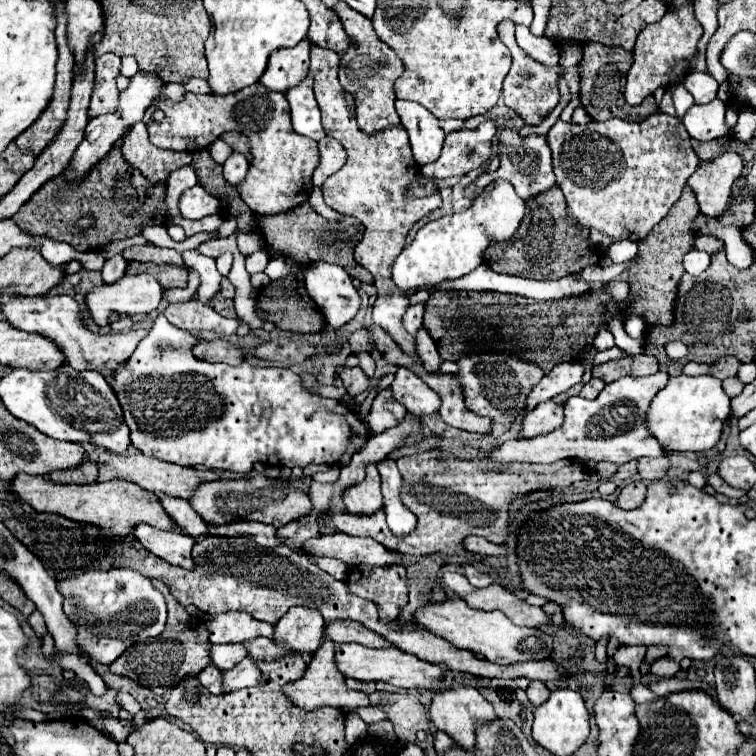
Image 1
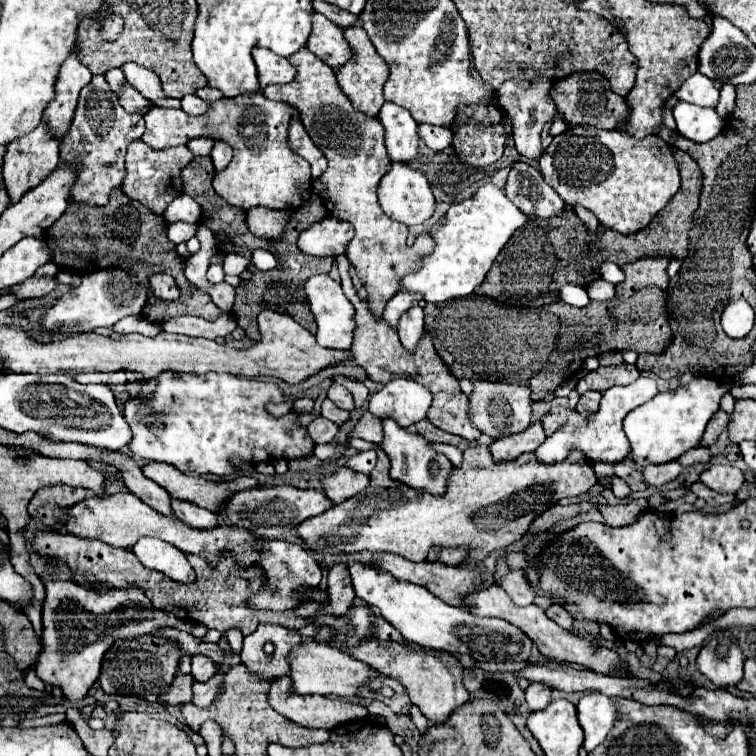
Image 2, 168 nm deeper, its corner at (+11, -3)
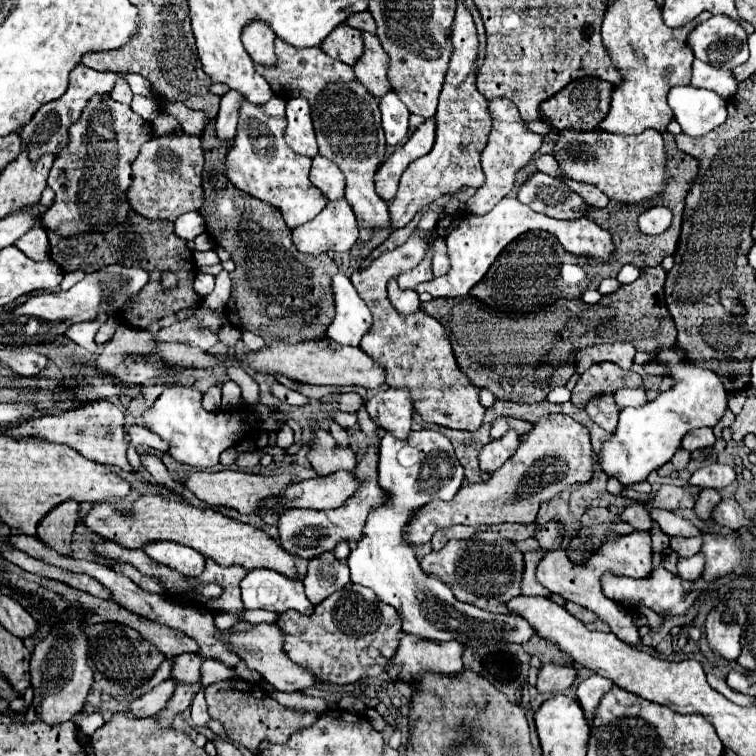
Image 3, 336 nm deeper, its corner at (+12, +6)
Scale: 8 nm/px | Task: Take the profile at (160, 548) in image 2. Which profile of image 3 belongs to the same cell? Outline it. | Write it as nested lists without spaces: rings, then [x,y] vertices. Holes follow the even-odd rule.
[[[148,542],[144,546],[144,552],[158,564],[164,564],[180,574],[184,574],[186,578],[198,576],[204,570],[204,556],[200,552],[196,552],[194,548],[182,546],[178,542]]]

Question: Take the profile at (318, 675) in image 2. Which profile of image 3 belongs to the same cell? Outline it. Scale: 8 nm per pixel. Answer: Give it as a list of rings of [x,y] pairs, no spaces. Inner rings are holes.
[[[256,624],[250,632],[238,632],[238,634],[232,634],[230,630],[224,630],[222,632],[226,642],[232,646],[232,650],[242,658],[246,660],[246,664],[260,672],[262,678],[266,682],[270,682],[276,690],[280,692],[296,692],[296,690],[306,690],[306,688],[312,688],[318,684],[316,676],[312,674],[312,670],[304,668],[304,666],[298,666],[296,662],[292,662],[284,650],[284,634],[282,630],[276,626],[276,624]]]

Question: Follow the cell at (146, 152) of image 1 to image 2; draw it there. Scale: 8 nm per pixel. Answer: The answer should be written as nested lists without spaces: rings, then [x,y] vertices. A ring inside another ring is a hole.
[[[133,141],[127,149],[127,177],[123,181],[121,191],[129,197],[145,205],[155,215],[163,215],[165,207],[183,193],[181,187],[181,169],[191,163],[193,153],[187,149],[187,145],[177,145],[173,149],[151,149],[143,141]]]

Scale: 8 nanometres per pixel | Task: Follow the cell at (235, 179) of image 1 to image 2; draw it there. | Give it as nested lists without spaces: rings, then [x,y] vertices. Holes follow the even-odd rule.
[[[215,141],[215,147],[211,151],[211,159],[213,159],[213,165],[215,165],[215,171],[223,171],[229,161],[231,161],[231,147],[225,143],[225,141]]]

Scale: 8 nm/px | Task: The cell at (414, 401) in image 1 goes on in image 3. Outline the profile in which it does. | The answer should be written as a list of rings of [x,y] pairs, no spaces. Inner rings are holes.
[[[408,388],[380,390],[372,400],[366,402],[366,410],[380,428],[392,432],[396,438],[404,440],[410,434],[414,404]]]

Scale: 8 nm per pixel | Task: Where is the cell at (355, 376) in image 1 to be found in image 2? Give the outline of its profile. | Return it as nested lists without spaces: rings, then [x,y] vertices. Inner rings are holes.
[[[333,383],[333,385],[331,385],[331,389],[327,391],[327,397],[329,397],[339,409],[345,409],[345,411],[351,411],[351,409],[353,409],[353,397],[351,397],[351,393],[349,393],[343,385],[339,385],[339,383]]]

